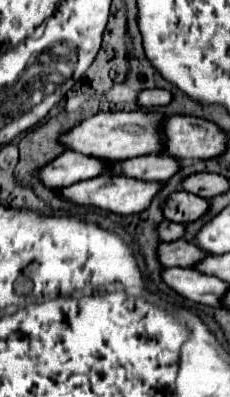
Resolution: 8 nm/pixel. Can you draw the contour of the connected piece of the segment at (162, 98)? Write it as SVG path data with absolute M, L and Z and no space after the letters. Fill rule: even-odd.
M155 88L155 90L143 90L143 92L139 92L137 104L145 106L145 108L151 108L151 106L167 106L171 100L173 100L171 92Z

